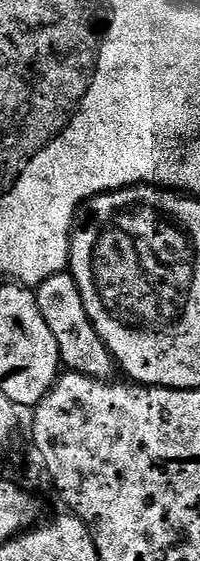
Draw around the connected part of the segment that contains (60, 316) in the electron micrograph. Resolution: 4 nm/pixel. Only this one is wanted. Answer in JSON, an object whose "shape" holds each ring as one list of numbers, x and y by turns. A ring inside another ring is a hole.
{"shape":[[66,271,51,275,51,279,36,286,35,296,47,327,51,327,51,335,55,335,62,366,68,372,82,373,94,377,96,381,109,381,112,373,115,373,113,356,111,351,107,351,103,339,99,339,99,331,95,331,87,315,87,307,83,307,83,299,79,295,72,273]]}

